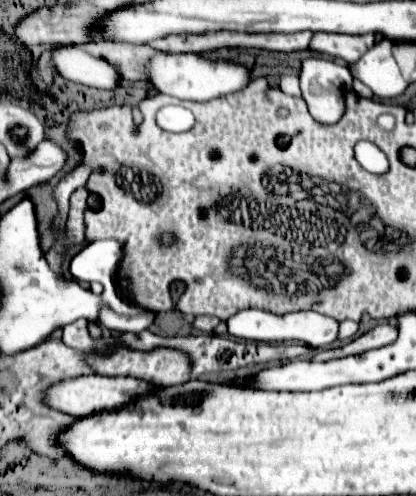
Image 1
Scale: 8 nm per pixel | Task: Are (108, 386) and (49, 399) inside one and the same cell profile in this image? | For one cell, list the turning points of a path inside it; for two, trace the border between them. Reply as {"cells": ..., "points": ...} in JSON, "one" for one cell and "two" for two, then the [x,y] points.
{"cells":"one","points":[[79,399]]}

